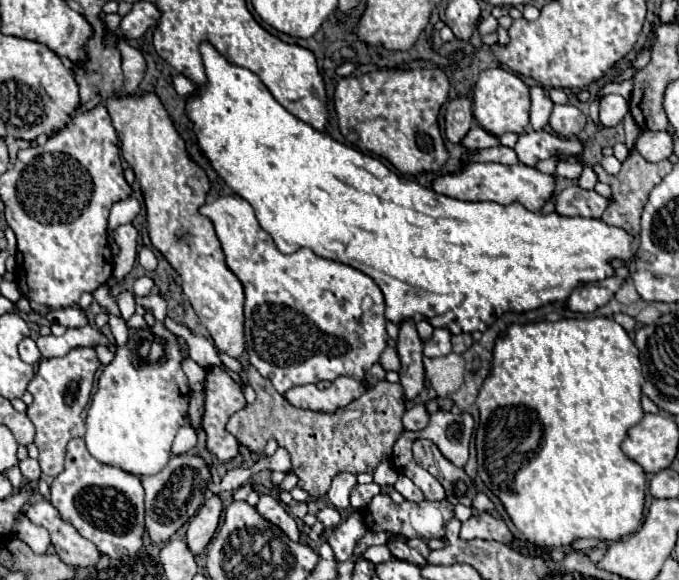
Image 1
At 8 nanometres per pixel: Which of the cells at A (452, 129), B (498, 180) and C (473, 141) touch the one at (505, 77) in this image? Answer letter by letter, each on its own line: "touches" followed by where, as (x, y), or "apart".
A: touches (471, 109)
B: apart
C: touches (486, 130)

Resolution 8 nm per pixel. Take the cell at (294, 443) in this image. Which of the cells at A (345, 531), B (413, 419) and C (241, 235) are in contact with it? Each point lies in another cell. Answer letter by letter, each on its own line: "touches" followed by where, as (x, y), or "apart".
A: apart
B: touches (402, 421)
C: touches (266, 378)

